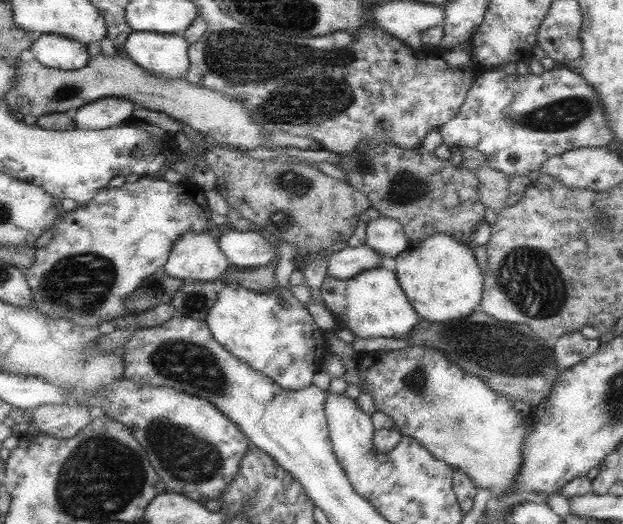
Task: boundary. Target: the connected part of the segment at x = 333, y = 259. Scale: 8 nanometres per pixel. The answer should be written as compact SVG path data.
M366 244L358 247L346 246L342 250L330 254L326 275L337 280L345 280L381 265L384 265L384 261L372 247Z

